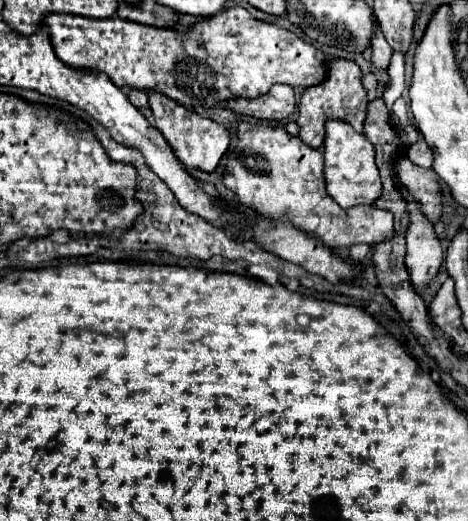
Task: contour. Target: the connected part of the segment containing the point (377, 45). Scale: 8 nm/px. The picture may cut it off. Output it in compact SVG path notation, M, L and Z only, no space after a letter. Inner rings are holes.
M375 25L375 35L373 35L373 55L371 55L371 63L381 69L381 71L387 71L389 63L391 63L391 55L393 55L393 49L389 47L389 43L385 41L383 33L381 33L381 27Z

